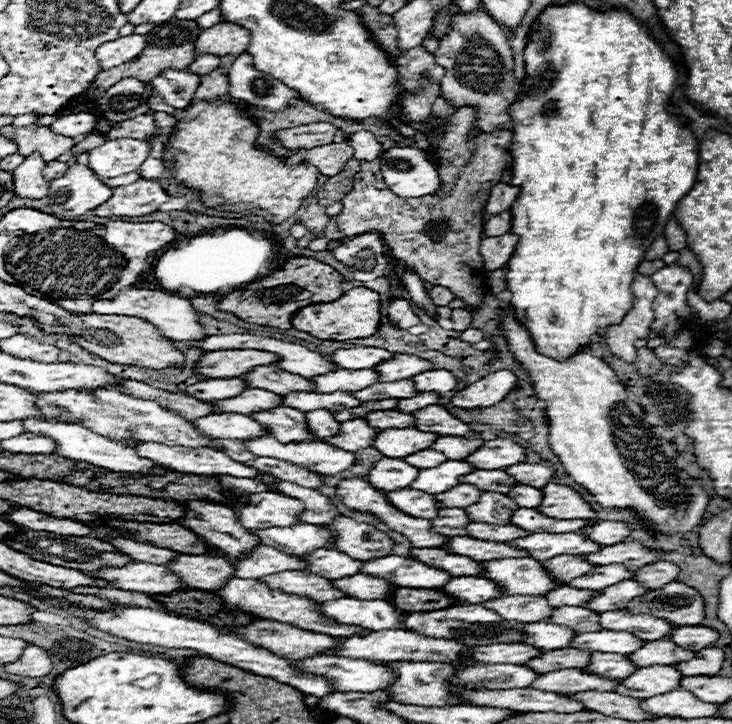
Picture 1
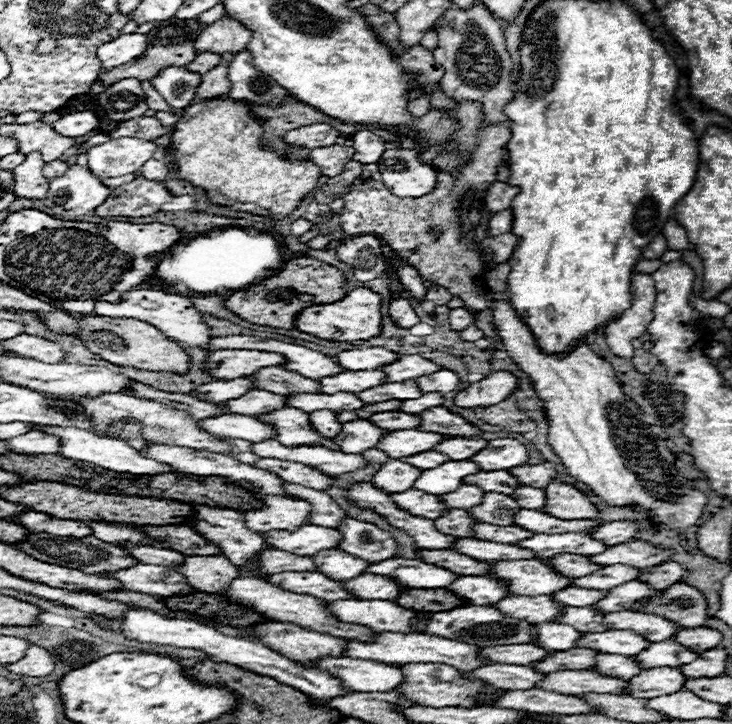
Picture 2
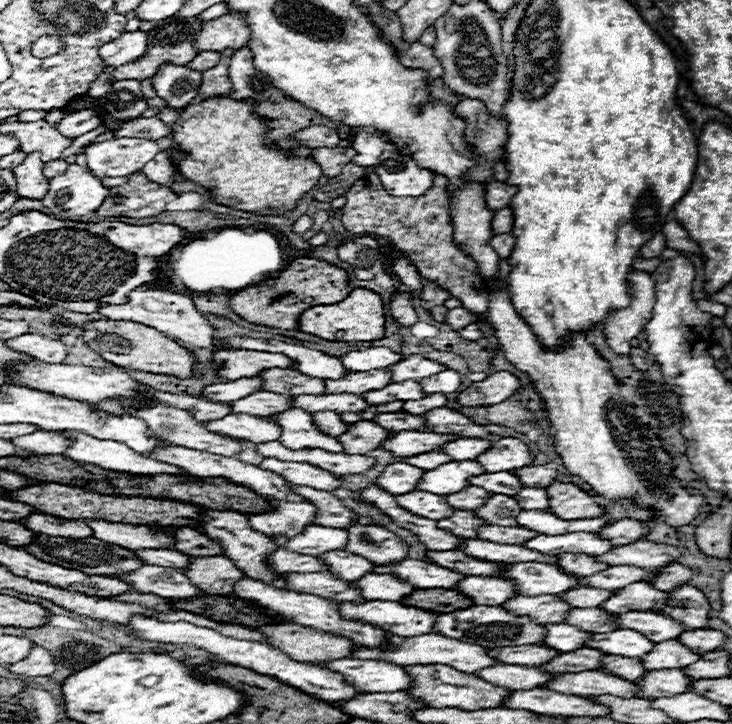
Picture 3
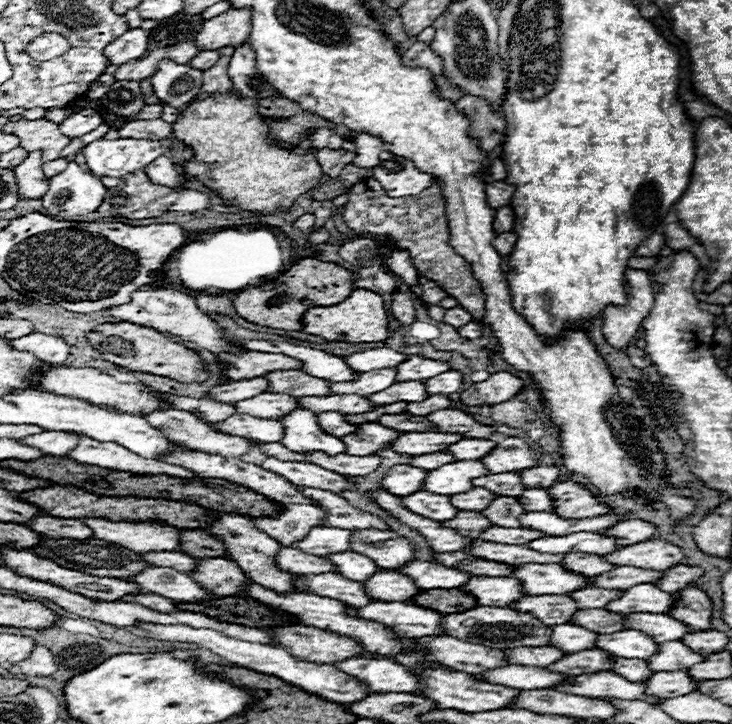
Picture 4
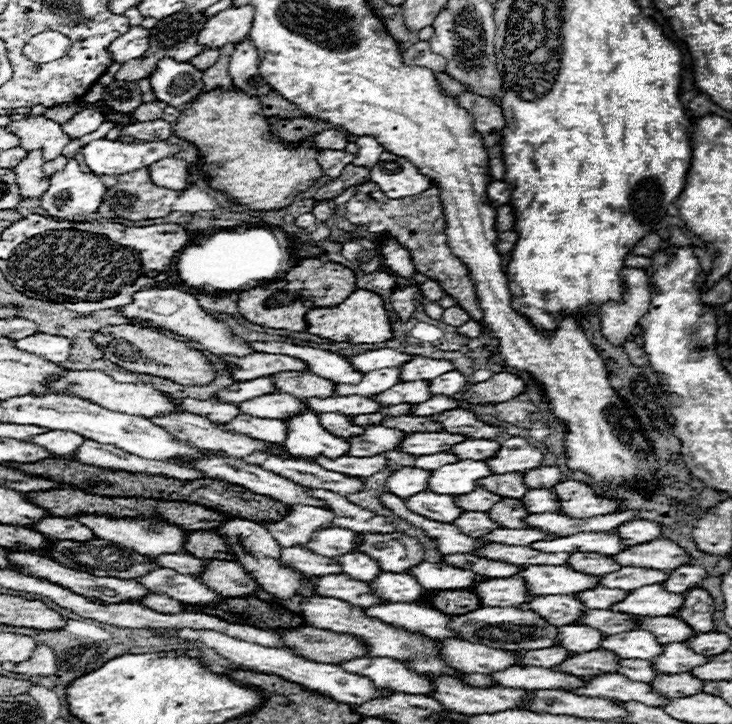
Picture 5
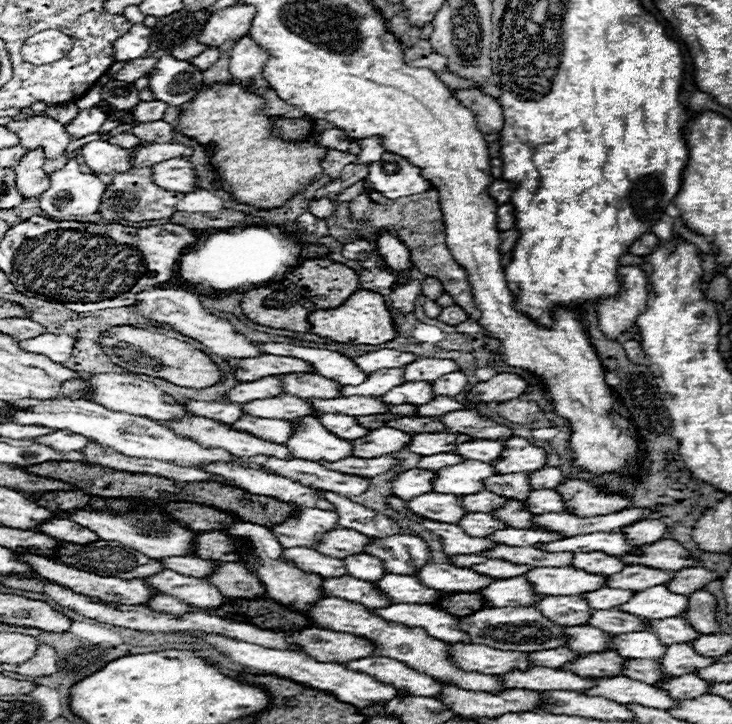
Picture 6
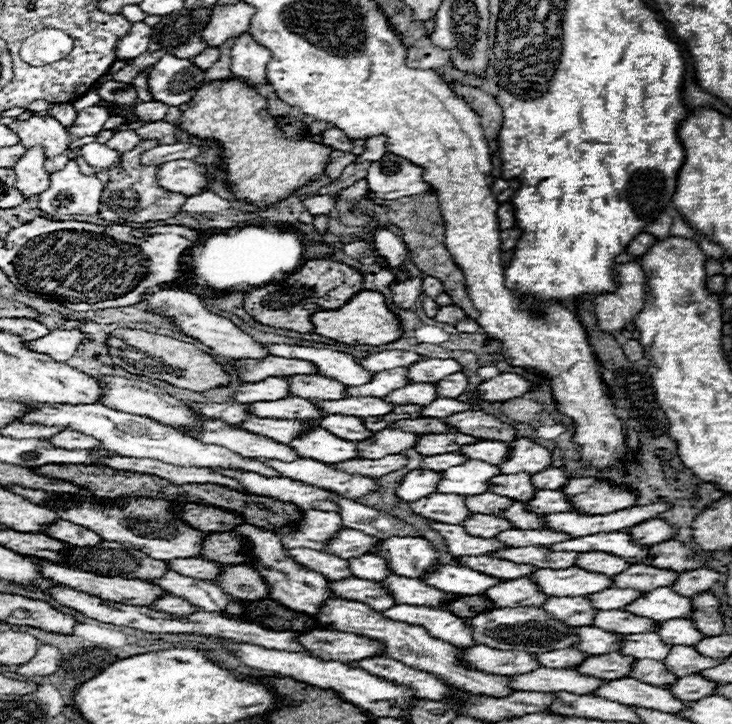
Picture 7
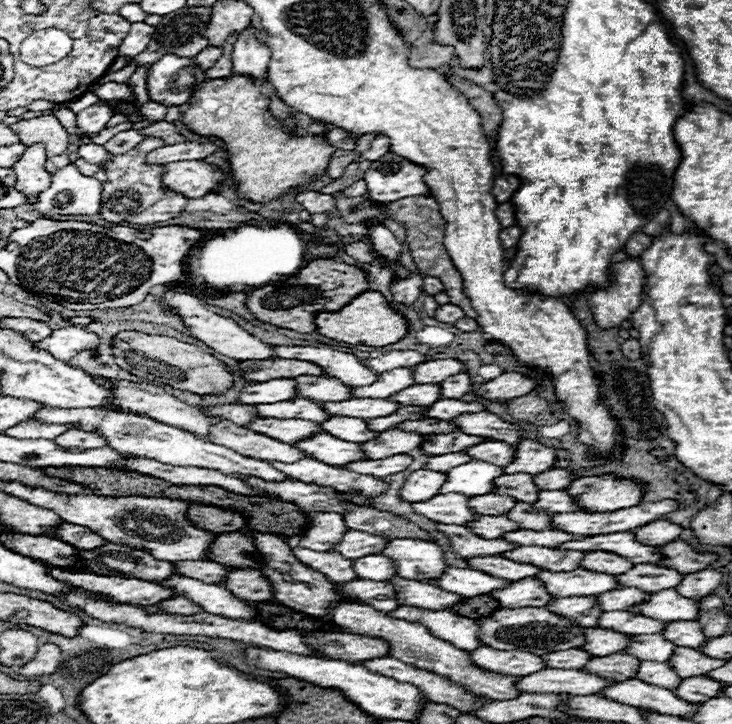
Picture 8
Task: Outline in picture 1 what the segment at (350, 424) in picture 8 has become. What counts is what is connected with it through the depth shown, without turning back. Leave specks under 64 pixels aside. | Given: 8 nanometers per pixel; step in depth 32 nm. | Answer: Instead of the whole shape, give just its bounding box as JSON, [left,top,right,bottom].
[306,410,340,438]

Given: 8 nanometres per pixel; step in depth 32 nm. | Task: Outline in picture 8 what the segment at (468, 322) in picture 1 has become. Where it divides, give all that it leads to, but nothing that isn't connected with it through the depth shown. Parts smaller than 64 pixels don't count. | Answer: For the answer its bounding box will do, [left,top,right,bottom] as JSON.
[434,304,464,324]

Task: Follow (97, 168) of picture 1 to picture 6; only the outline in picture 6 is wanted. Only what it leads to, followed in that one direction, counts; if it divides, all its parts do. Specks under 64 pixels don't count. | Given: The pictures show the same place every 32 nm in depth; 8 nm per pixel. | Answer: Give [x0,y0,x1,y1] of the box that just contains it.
[78,142,194,174]

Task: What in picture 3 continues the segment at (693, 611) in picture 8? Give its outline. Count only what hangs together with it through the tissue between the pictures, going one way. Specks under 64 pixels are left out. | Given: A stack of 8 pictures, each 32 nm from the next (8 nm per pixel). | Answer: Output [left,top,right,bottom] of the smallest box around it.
[600,582,666,614]

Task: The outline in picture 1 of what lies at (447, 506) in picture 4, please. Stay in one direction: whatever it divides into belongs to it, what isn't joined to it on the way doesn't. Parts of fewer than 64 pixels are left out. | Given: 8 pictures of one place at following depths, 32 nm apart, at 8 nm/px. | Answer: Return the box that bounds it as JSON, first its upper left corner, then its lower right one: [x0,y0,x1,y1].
[388,488,442,518]

